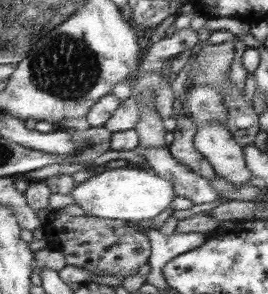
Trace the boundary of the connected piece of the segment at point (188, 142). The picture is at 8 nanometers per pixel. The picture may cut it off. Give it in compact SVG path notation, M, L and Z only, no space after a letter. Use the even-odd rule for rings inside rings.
M180 114L177 126L173 130L174 140L167 146L171 155L194 172L211 180L217 174L214 167L206 160L206 157L194 146L193 138L197 131L197 122L190 117Z

